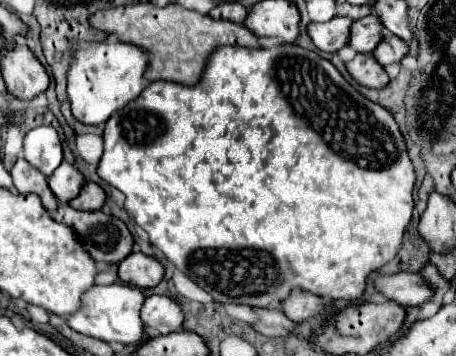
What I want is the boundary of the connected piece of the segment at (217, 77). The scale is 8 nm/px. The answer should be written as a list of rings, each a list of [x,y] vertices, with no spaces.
[[[280,45],[274,49],[220,47],[212,53],[202,83],[194,87],[168,81],[150,83],[138,99],[130,101],[122,111],[114,113],[106,121],[104,155],[98,165],[98,175],[126,195],[124,207],[148,233],[150,243],[158,247],[180,271],[200,279],[194,283],[210,293],[214,301],[264,309],[280,307],[296,287],[324,299],[360,301],[366,291],[368,275],[382,269],[402,249],[404,233],[412,219],[412,191],[416,183],[414,165],[408,157],[404,135],[400,133],[394,115],[354,89],[330,61],[298,45]]]

